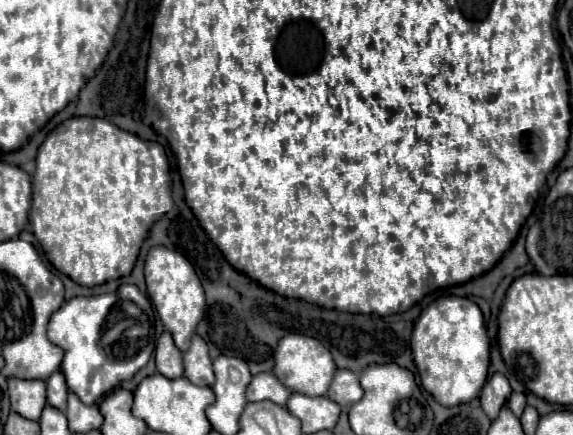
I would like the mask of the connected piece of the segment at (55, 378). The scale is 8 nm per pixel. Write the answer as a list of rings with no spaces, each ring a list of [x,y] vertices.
[[[58,370],[54,372],[48,380],[48,404],[54,406],[54,408],[60,408],[64,412],[66,408],[66,396],[68,396],[68,386],[66,386],[66,380],[64,380],[64,374]]]

